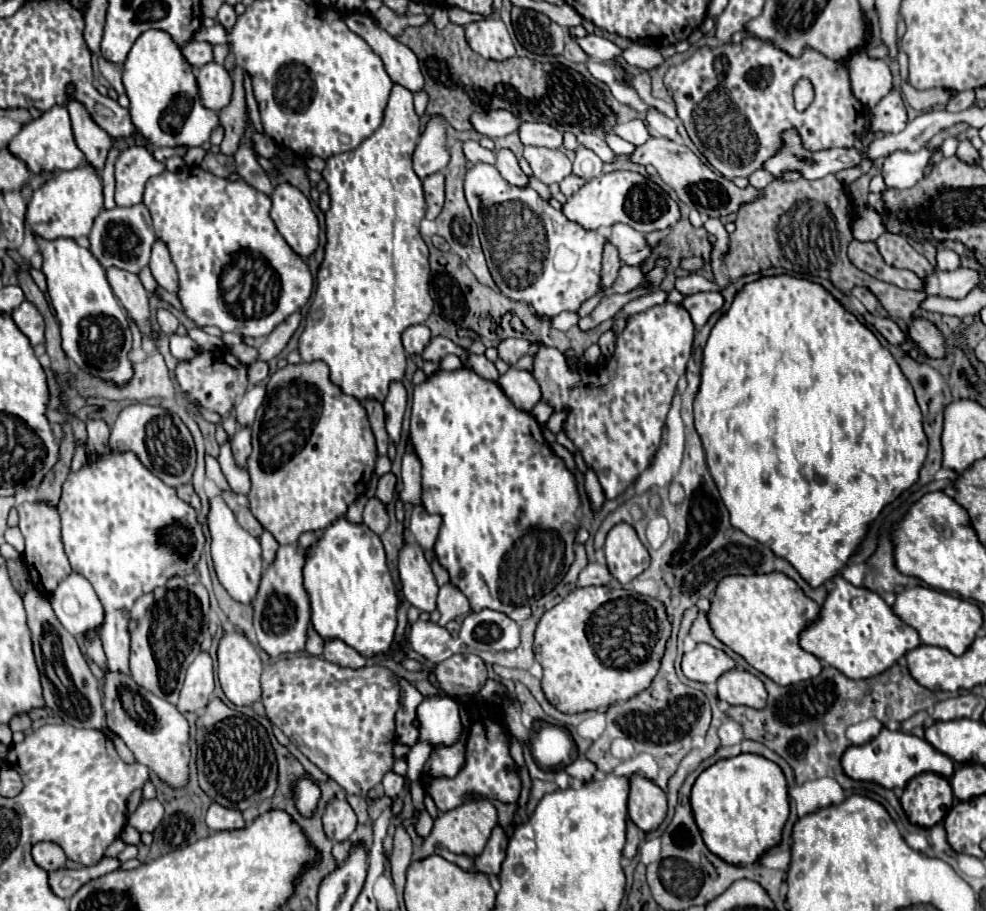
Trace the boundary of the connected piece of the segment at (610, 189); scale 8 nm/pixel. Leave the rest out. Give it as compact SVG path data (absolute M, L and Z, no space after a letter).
M613 171L587 181L575 195L567 199L561 211L567 219L581 223L585 229L599 229L599 227L611 227L615 223L627 223L641 233L649 233L655 229L671 227L679 221L677 203L659 185L633 171Z

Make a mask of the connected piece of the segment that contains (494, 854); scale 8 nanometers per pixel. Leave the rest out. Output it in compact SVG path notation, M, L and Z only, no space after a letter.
M497 825L495 831L491 833L483 853L475 859L473 871L481 871L481 873L487 873L487 875L491 875L491 873L497 875L501 871L501 863L505 859L507 843L509 843L509 839L507 839L505 829L501 825Z

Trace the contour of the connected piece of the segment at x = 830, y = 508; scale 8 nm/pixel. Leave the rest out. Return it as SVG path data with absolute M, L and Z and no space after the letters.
M791 275L761 277L743 285L743 289L735 293L731 307L711 329L703 349L701 385L693 407L695 429L703 441L709 471L731 515L731 525L759 543L771 543L771 551L777 557L787 559L811 587L819 587L845 567L847 559L857 551L861 539L865 537L867 525L881 513L887 503L897 499L917 481L919 469L927 457L927 437L921 425L921 411L915 401L913 387L901 373L889 349L885 349L873 331L853 313L849 313L823 285Z

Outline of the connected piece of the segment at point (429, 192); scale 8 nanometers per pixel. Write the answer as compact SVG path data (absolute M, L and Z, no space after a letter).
M433 173L423 179L423 191L425 191L425 201L427 201L427 219L435 219L445 201L445 177L443 173Z

